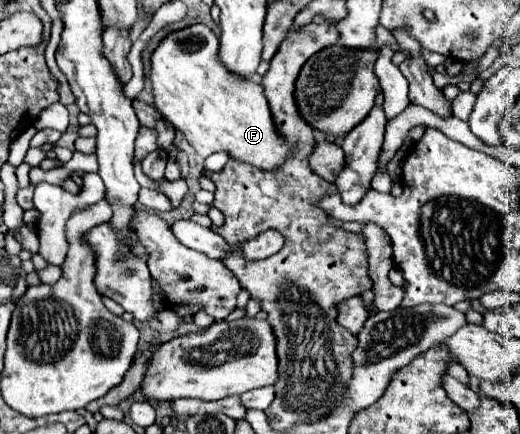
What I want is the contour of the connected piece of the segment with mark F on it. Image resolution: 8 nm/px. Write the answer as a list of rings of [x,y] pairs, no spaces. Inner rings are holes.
[[[194,24],[184,30],[172,32],[166,40],[160,42],[160,46],[152,54],[152,86],[154,86],[154,102],[160,114],[176,128],[180,130],[190,146],[202,156],[208,158],[214,152],[226,152],[232,160],[246,162],[250,166],[262,168],[262,170],[278,170],[290,156],[292,156],[292,144],[278,132],[274,118],[270,114],[268,100],[264,96],[264,86],[250,80],[250,78],[234,78],[222,62],[218,62],[218,38],[216,34],[204,26]]]

